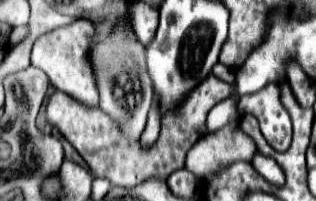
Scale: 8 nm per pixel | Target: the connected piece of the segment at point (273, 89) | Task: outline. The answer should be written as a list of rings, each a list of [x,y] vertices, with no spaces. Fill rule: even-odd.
[[[270,82],[256,94],[240,96],[238,112],[258,118],[264,138],[274,150],[288,150],[292,140],[292,122],[280,102],[280,88],[276,82]]]

